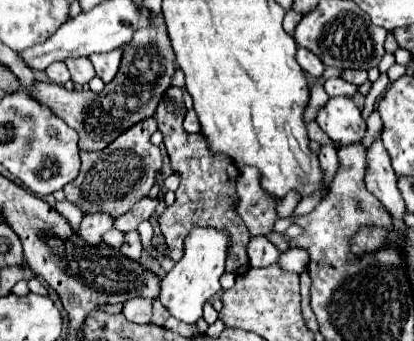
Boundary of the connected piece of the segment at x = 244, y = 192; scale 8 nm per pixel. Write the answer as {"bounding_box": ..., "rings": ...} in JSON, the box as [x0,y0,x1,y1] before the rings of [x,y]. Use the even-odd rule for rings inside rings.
{"bounding_box":[233,167,279,237],"rings":[[[253,167],[241,169],[233,207],[239,213],[239,217],[245,221],[251,237],[269,235],[273,223],[279,219],[275,211],[277,201],[273,201],[273,197],[269,197],[259,187],[259,173]]]}

